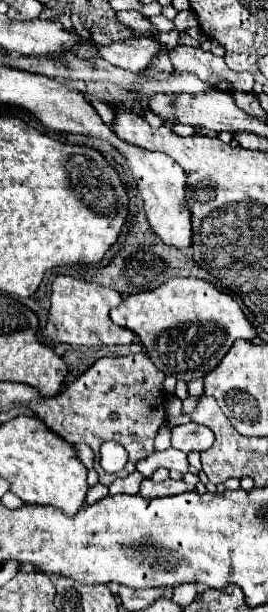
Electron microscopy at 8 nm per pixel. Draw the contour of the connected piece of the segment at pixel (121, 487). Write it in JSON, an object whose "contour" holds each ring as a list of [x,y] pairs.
{"contour":[[[133,471],[131,475],[127,475],[125,479],[117,479],[111,487],[109,493],[117,495],[117,493],[127,493],[127,495],[137,495],[139,493],[139,483],[143,481],[143,475],[139,471]]]}

